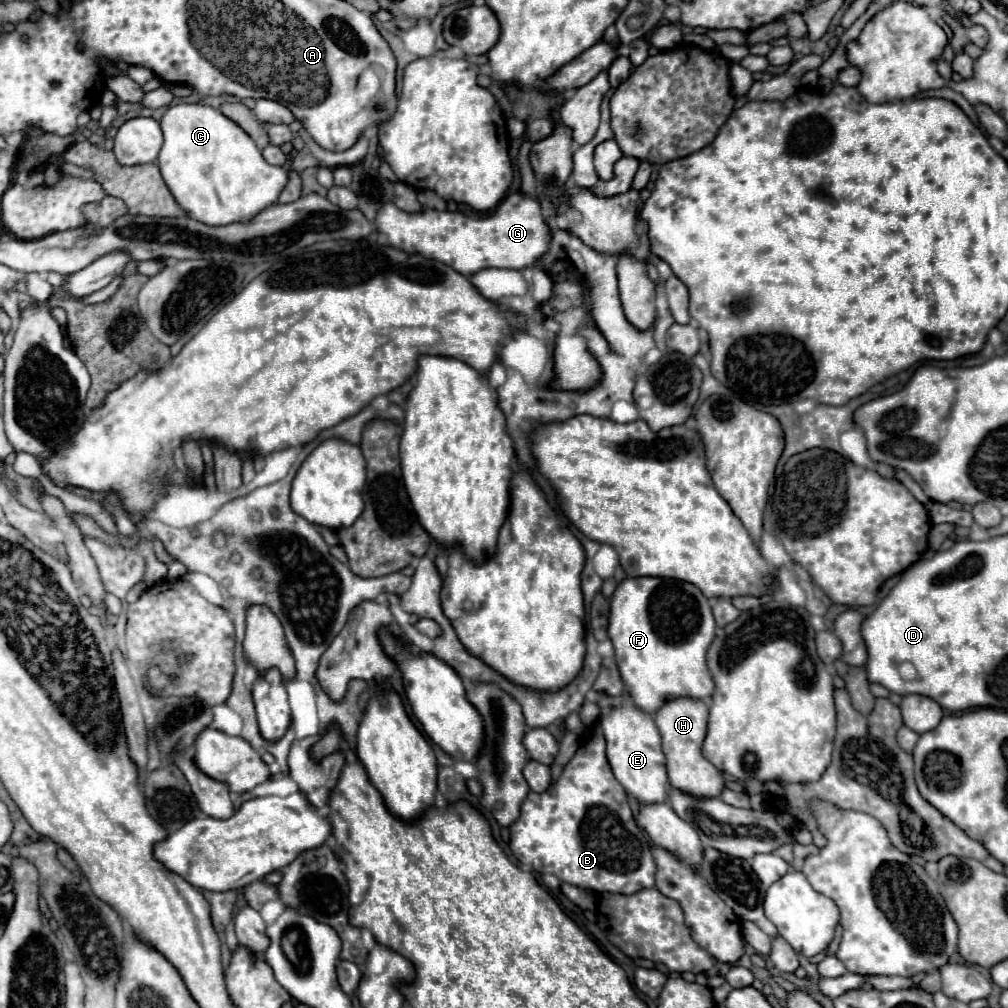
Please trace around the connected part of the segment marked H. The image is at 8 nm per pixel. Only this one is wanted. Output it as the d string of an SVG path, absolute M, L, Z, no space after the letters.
M695 697L667 699L663 707L655 713L655 723L663 739L663 753L667 757L669 783L671 787L681 789L685 793L693 793L697 797L717 797L725 787L721 771L701 755L701 743L707 733L707 715L707 703Z

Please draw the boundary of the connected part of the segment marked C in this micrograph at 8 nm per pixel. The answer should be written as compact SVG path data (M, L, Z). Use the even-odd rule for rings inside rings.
M203 103L171 105L161 119L161 129L165 135L165 143L159 151L157 165L177 203L197 221L205 221L207 225L229 225L233 221L249 221L249 217L273 205L283 187L287 185L289 177L285 169L269 165L257 149L255 141L235 121L225 117L215 107Z

